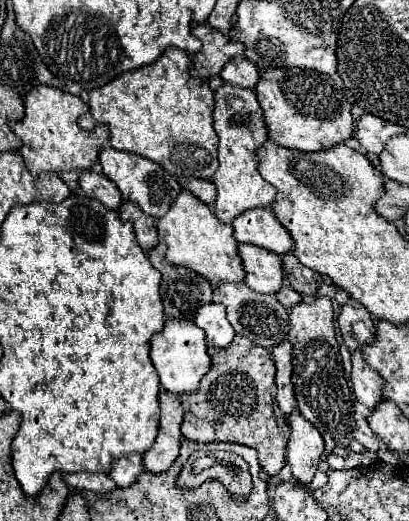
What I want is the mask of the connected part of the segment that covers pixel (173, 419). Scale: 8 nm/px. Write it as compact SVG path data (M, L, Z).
M160 391L160 431L156 437L156 443L144 453L144 467L150 473L164 473L172 467L180 453L180 441L182 441L182 419L184 419L184 407L180 399L170 395L168 391Z

